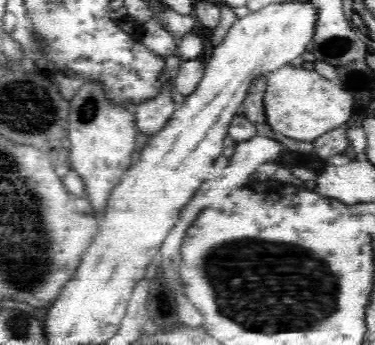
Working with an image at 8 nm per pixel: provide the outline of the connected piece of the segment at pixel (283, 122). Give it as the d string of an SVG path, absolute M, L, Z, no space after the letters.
M290 63L266 75L267 88L263 107L265 108L266 123L273 131L278 131L287 137L302 141L315 141L317 137L325 135L348 123L355 103L353 95L342 89L337 80L329 80L321 76L316 70L303 69L299 64Z

